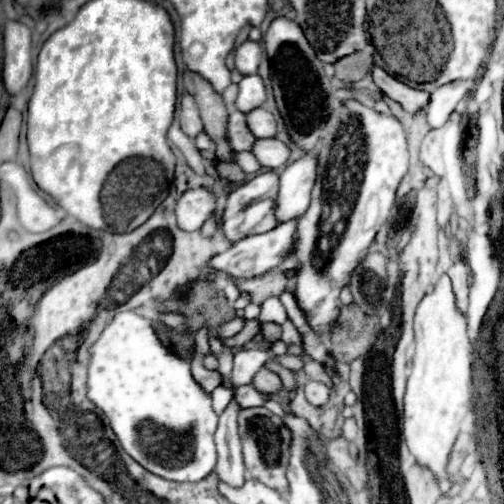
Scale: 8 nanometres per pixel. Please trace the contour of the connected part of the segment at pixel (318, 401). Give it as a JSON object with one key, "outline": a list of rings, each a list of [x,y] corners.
{"outline":[[[309,381],[305,385],[305,397],[311,405],[325,405],[327,399],[329,399],[329,387],[321,381]]]}

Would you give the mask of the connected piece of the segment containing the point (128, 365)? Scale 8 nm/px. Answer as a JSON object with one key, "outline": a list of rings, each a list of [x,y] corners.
{"outline":[[[133,311],[115,313],[99,339],[89,347],[89,355],[87,399],[105,413],[129,457],[149,473],[169,481],[199,481],[213,471],[217,459],[213,435],[219,417],[211,407],[211,395],[193,379],[189,361],[161,343],[149,319]]]}

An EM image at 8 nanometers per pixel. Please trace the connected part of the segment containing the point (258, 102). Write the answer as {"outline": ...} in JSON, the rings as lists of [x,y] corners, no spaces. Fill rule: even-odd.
{"outline":[[[249,75],[249,77],[243,77],[241,83],[239,83],[239,95],[237,95],[237,109],[243,111],[243,113],[249,113],[257,107],[261,107],[267,99],[267,93],[265,93],[265,85],[263,85],[263,79],[259,75]]]}

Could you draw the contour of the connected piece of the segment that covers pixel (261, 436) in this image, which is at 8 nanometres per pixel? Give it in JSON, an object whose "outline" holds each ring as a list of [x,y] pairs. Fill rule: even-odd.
{"outline":[[[253,407],[253,409],[241,409],[239,413],[239,435],[243,443],[243,459],[245,467],[251,477],[259,479],[261,483],[267,483],[267,487],[273,487],[277,491],[287,489],[287,451],[291,433],[283,427],[283,419],[273,415],[265,407]]]}

